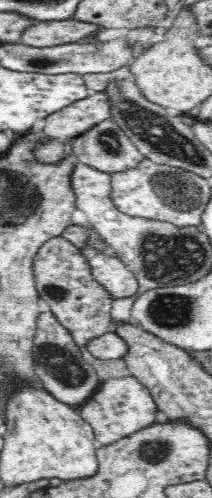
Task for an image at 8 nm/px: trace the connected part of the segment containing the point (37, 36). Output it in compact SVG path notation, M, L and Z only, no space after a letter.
M49 20L29 26L20 42L29 47L46 48L61 44L77 43L89 36L98 36L98 26L79 20Z

